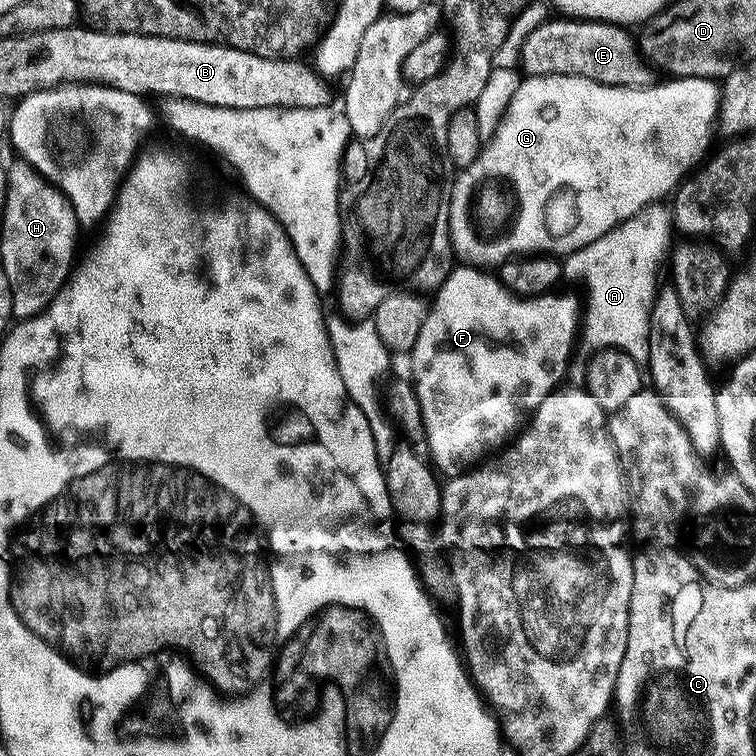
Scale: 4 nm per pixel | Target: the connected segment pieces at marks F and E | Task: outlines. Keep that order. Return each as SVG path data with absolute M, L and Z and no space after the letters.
M476 266L453 267L452 272L446 278L446 282L442 282L442 286L436 289L431 297L428 317L422 322L422 330L418 334L418 342L412 347L410 353L413 376L411 379L414 381L416 397L420 403L420 413L424 419L424 433L428 436L430 460L441 473L444 471L445 477L448 478L469 471L477 461L495 453L505 441L517 435L518 429L525 423L526 417L535 412L539 404L561 383L559 380L563 378L564 371L568 368L568 354L572 348L572 338L575 334L577 337L578 334L577 301L575 304L570 297L556 296L557 294L521 298L516 293L508 291L495 275L487 276L484 272L487 271L481 270Z
M559 19L545 20L520 48L518 64L528 76L585 76L599 84L619 88L641 87L641 49L637 37L635 40L627 27L599 20Z

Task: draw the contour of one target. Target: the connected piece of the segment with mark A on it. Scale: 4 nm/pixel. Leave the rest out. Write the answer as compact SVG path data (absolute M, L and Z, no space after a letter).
M660 202L648 205L563 261L563 275L584 280L588 291L584 304L582 300L582 338L584 334L589 350L615 346L639 362L647 361L648 328L652 325L652 304L658 291L656 279L664 255L670 252L672 232L674 236L674 216L664 206Z

